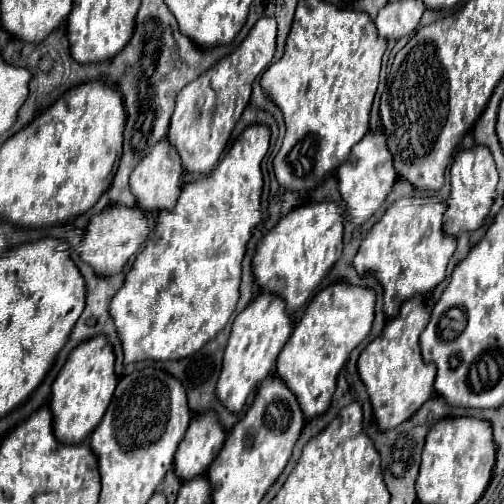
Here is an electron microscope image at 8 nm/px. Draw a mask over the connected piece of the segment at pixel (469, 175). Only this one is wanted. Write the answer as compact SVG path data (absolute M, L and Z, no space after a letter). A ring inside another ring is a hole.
M476 145L472 149L460 151L450 167L450 199L448 199L448 209L444 213L444 229L446 233L458 233L458 231L474 231L478 229L494 201L494 191L498 183L498 171L492 159L490 149L484 145Z

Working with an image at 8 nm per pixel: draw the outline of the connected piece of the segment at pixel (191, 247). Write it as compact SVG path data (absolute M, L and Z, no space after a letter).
M250 125L242 131L242 135L236 139L236 143L230 147L230 151L224 155L224 159L220 161L220 165L206 177L190 181L184 185L182 195L178 199L178 205L172 211L160 211L158 213L158 223L156 229L152 231L152 235L146 241L146 247L140 251L140 255L136 257L132 269L126 273L124 277L124 285L116 291L116 295L110 301L110 315L116 323L120 341L122 341L122 349L124 349L124 363L132 363L132 361L144 361L144 359L158 359L158 361L176 361L176 359L184 359L192 353L196 353L198 349L202 349L208 341L212 341L218 331L228 323L230 315L236 309L238 303L238 289L240 289L240 279L242 279L242 259L246 253L246 245L252 237L252 229L260 223L260 195L262 195L262 169L260 163L264 159L264 155L268 153L270 147L270 129L266 125Z

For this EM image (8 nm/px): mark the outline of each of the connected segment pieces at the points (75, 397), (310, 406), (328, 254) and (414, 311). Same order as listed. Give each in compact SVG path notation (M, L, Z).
M96 335L84 343L80 343L68 357L66 365L58 373L52 383L52 401L50 409L54 413L54 433L62 443L82 443L94 427L100 423L106 407L116 389L116 373L114 373L114 353L106 339L106 335Z
M344 281L334 283L314 295L300 323L294 327L290 341L278 355L276 373L298 397L298 403L308 419L322 415L328 409L340 369L372 329L374 305L376 295L372 289Z
M330 201L302 205L282 217L258 245L252 261L254 277L264 291L276 293L286 301L288 313L294 313L312 297L316 285L342 255L342 223L344 209Z
M422 295L410 297L402 307L400 313L386 321L382 333L362 351L358 359L358 375L364 381L374 417L380 431L388 431L398 427L400 423L408 421L420 407L426 403L434 393L434 377L436 369L434 363L424 363L418 347L418 337L430 321L430 311Z

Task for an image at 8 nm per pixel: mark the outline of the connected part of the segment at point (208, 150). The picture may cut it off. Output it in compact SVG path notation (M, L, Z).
M262 17L254 23L254 27L234 53L220 59L212 69L202 73L178 93L168 137L170 143L176 145L182 159L182 167L186 171L210 173L218 165L220 155L230 139L230 133L250 101L252 83L260 75L260 71L266 69L266 65L272 61L274 51L276 21L270 17Z

